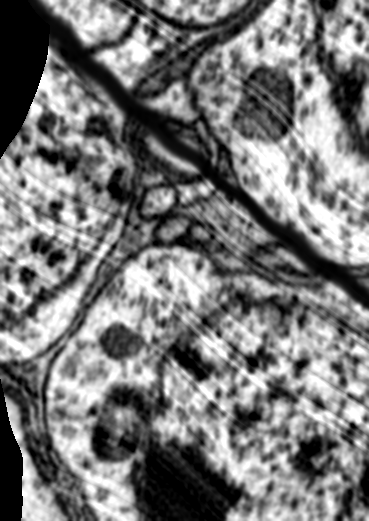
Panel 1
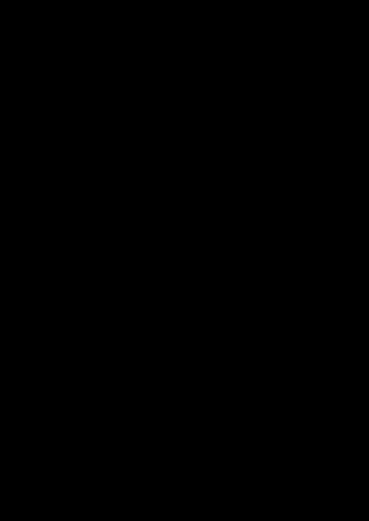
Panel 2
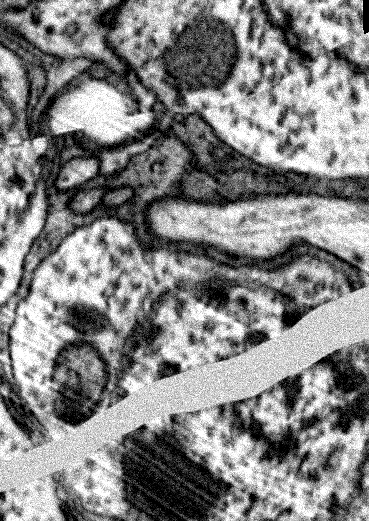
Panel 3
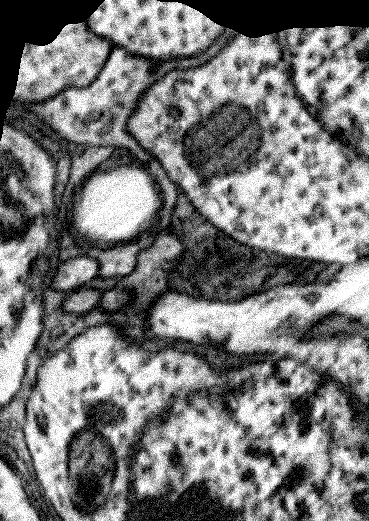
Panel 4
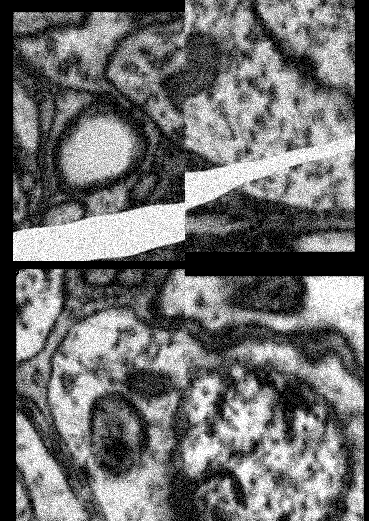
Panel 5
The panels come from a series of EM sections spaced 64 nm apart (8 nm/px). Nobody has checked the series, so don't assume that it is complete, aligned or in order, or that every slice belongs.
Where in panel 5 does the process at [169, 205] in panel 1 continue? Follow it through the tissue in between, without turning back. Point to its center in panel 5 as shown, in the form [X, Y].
[63, 216]

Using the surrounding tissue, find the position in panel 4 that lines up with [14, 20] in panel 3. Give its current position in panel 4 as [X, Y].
[45, 108]

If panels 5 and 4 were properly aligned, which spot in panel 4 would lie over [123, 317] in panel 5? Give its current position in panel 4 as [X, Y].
[90, 348]

